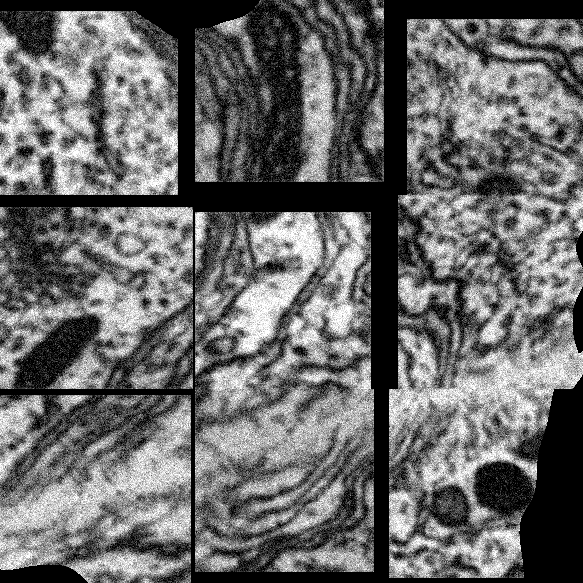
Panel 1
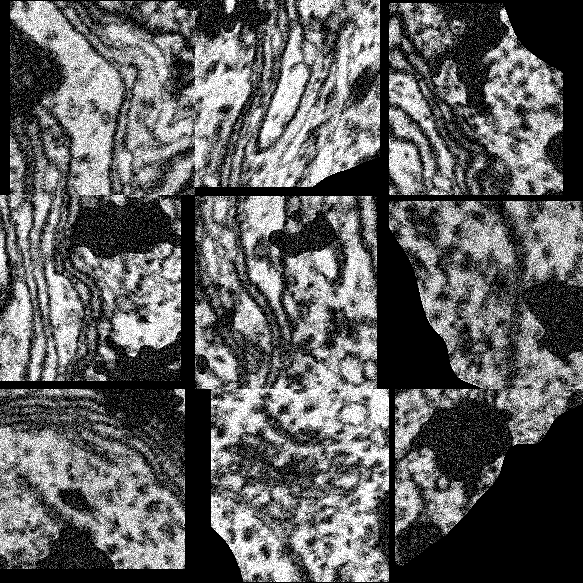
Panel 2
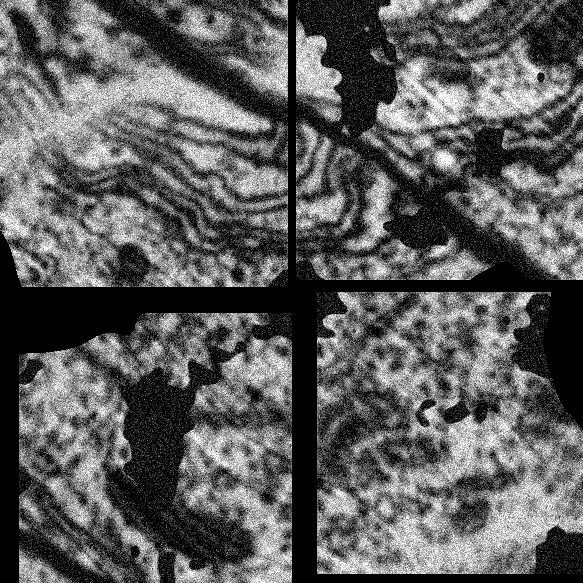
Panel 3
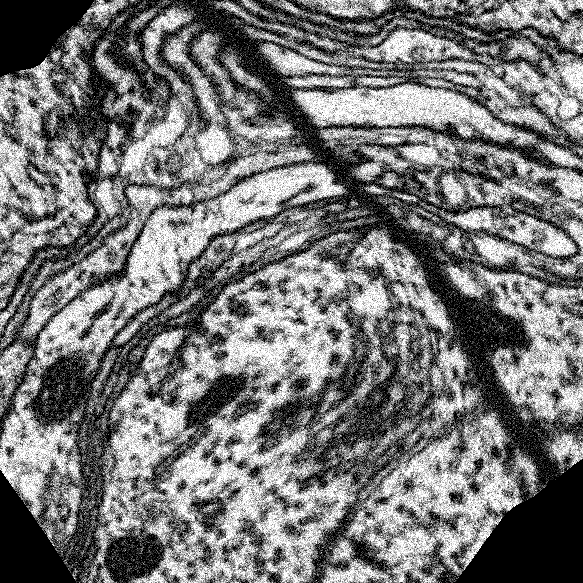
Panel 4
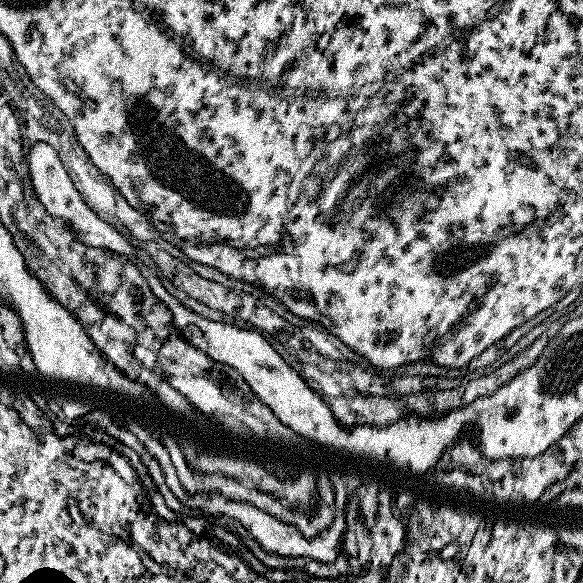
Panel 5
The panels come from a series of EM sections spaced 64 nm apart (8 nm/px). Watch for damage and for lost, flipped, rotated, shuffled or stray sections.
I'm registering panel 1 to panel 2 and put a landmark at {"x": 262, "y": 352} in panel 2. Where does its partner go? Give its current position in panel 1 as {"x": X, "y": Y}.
{"x": 128, "y": 399}

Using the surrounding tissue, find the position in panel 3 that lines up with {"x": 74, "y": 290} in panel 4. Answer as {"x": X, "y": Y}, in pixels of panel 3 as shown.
{"x": 530, "y": 123}

